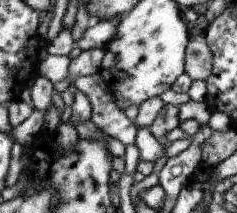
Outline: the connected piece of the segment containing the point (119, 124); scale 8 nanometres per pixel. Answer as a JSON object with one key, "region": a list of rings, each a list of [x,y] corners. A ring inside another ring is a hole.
{"region":[[[100,73],[94,76],[78,78],[74,85],[77,89],[88,94],[94,107],[92,121],[97,122],[100,128],[116,140],[120,140],[125,147],[136,146],[136,130],[138,126],[116,106],[116,99]]]}

